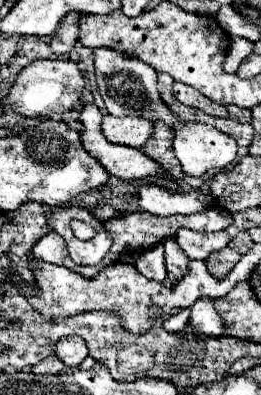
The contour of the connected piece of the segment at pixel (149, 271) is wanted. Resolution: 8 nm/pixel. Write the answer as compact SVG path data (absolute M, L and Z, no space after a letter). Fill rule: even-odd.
M164 241L157 243L157 247L149 249L147 253L141 253L135 261L135 267L147 277L163 281L167 277L164 264Z

